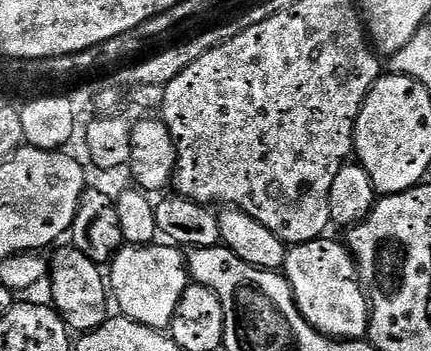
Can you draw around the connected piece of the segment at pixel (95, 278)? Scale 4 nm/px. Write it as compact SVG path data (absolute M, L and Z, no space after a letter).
M71 245L59 247L57 246L51 252L52 257L50 256L51 306L55 307L56 312L63 317L69 332L87 333L98 329L110 317L108 311L110 287L106 282L105 272L101 264L90 261L90 257L86 257L86 253L82 253L77 247Z

